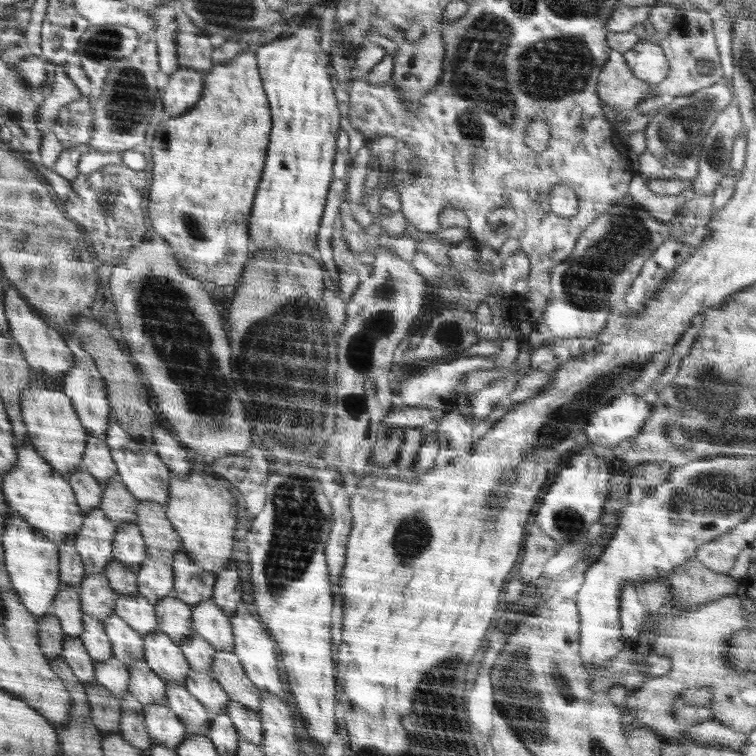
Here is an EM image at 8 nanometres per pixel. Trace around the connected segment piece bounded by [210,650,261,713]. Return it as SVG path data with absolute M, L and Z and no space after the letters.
M216 651L212 657L210 673L230 698L259 712L260 690L246 676L240 659L232 651Z

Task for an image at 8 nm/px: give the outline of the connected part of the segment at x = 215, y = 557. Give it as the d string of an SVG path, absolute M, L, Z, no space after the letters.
M191 470L185 477L174 475L172 482L172 499L167 504L167 512L170 520L173 520L178 532L181 533L185 541L185 550L188 552L190 560L207 571L220 572L233 562L234 528L236 527L236 517L232 510L236 508L234 496L222 486L214 477L210 476L206 470Z

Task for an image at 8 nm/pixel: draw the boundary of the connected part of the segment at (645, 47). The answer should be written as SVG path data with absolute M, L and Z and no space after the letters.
M640 41L634 48L621 54L630 68L630 75L635 80L658 84L669 73L669 64L660 46Z

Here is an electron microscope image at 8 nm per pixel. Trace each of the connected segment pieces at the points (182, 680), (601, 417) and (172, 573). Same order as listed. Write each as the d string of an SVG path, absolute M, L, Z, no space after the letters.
M162 628L145 638L145 656L150 666L168 683L186 684L191 669L183 648Z
M626 391L614 400L614 404L607 404L585 424L584 436L590 446L597 445L612 448L626 438L636 436L642 431L650 416L652 406L646 402L646 396L638 396Z
M150 556L138 570L140 592L154 606L158 606L163 598L175 596L176 571L166 561L156 560Z

